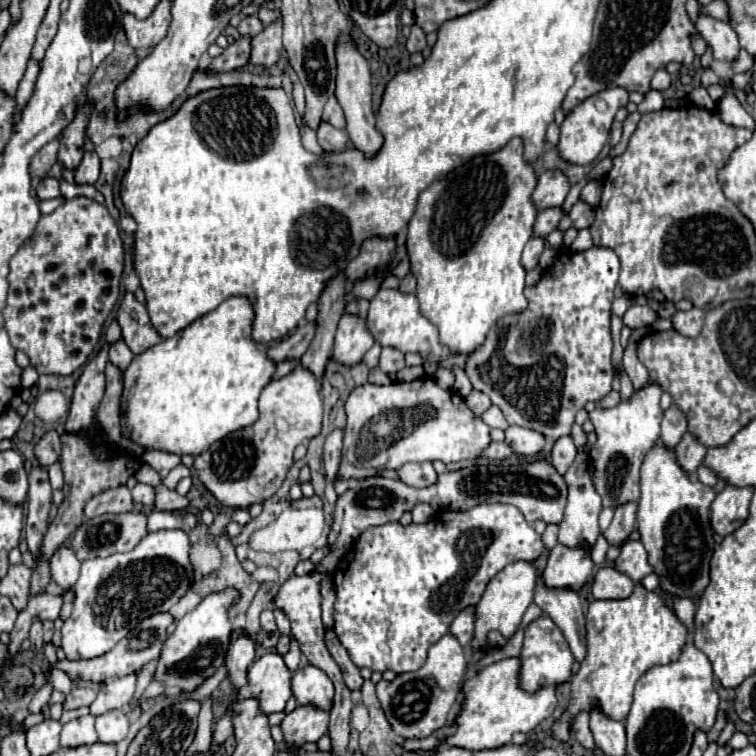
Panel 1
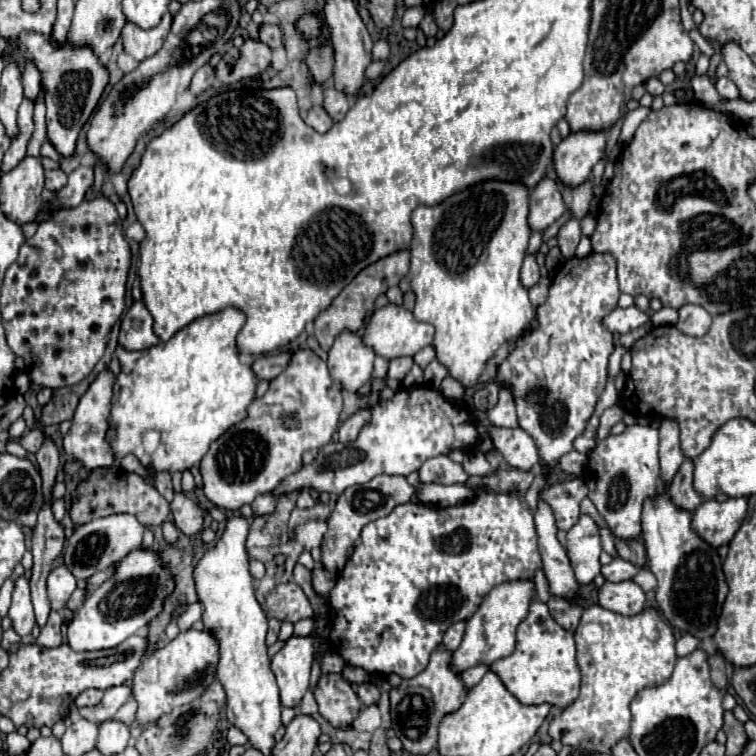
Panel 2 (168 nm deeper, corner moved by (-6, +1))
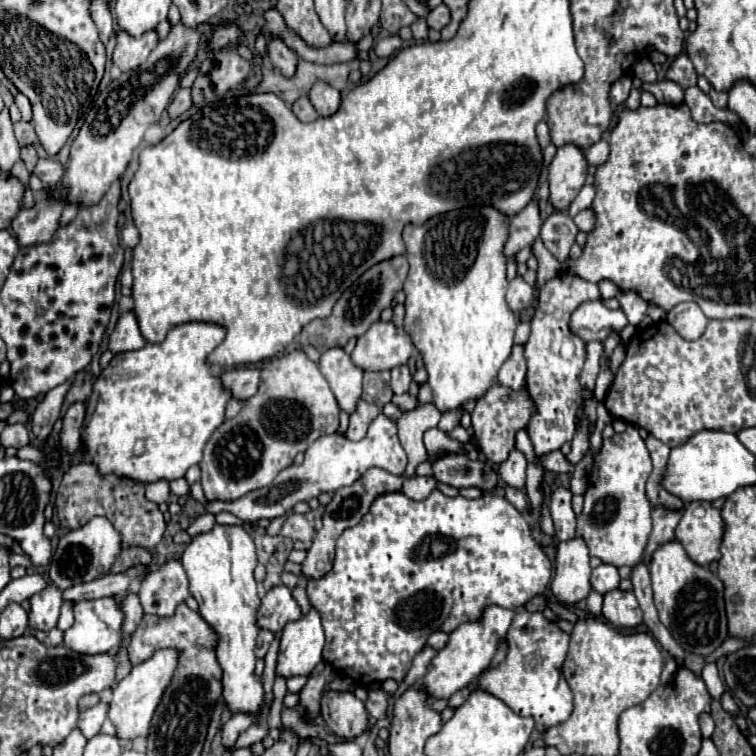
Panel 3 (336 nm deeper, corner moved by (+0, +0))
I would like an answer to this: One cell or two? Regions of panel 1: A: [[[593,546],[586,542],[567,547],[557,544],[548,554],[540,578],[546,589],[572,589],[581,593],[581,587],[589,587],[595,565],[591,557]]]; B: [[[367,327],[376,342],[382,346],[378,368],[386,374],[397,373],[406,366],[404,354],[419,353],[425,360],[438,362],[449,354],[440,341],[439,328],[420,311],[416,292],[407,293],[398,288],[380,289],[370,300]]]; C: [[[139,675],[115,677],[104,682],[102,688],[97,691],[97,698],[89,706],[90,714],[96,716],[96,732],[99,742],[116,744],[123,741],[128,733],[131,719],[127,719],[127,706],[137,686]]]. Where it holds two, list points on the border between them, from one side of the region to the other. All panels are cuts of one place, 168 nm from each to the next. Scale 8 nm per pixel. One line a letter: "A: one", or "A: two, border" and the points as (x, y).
A: one
B: two, border (382, 347), (385, 345), (394, 346), (403, 354)
C: two, border (124, 710), (113, 708), (96, 716)

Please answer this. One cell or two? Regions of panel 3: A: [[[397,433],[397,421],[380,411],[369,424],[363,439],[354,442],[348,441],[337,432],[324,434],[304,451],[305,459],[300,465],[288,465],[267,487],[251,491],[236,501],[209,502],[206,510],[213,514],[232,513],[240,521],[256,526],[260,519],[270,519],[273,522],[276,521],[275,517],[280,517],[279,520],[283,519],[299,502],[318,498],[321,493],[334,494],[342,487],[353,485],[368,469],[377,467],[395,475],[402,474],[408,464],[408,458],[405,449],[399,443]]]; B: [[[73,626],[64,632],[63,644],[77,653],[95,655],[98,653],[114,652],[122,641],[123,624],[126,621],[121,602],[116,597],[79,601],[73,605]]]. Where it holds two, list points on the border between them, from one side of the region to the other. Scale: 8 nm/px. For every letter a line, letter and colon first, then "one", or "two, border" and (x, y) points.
A: one
B: one

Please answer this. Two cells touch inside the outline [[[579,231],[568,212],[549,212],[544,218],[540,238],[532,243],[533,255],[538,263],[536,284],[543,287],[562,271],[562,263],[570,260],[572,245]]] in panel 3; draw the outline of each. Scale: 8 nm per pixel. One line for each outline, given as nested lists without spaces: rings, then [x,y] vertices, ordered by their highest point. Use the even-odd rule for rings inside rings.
[[[551,211],[544,218],[540,240],[557,261],[565,263],[572,258],[572,245],[576,243],[578,231],[574,218],[570,217],[568,212]]]
[[[540,238],[532,243],[533,255],[538,263],[536,284],[538,287],[543,287],[547,281],[556,277],[556,274],[562,271],[562,263],[555,259],[554,255],[547,250],[545,244]]]

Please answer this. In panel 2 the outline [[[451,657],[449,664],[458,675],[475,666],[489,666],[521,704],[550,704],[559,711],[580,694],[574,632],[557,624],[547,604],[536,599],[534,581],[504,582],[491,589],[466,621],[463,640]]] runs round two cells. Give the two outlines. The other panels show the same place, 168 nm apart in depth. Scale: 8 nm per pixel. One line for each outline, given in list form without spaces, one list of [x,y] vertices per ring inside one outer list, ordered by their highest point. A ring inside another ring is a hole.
[[[517,580],[504,582],[485,596],[473,616],[466,621],[463,640],[457,650],[451,654],[453,672],[458,675],[475,666],[491,666],[500,658],[510,656],[516,647],[516,630],[519,623],[525,619],[529,605],[536,599],[536,586],[534,581]]]
[[[533,600],[525,619],[516,630],[516,647],[510,656],[500,658],[490,666],[505,688],[525,705],[550,704],[559,711],[569,707],[580,694],[580,672],[577,667],[574,632],[557,624],[546,603]]]

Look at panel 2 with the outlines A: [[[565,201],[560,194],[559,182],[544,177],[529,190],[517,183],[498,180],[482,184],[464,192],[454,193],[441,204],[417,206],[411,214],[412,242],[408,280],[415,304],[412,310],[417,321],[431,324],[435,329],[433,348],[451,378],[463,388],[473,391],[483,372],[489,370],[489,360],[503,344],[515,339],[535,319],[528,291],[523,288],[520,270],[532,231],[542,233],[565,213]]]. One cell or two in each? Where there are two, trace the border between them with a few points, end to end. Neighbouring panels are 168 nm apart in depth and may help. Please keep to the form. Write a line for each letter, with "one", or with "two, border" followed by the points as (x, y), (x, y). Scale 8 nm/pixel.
A: two, border (529, 190), (526, 220), (531, 231)

